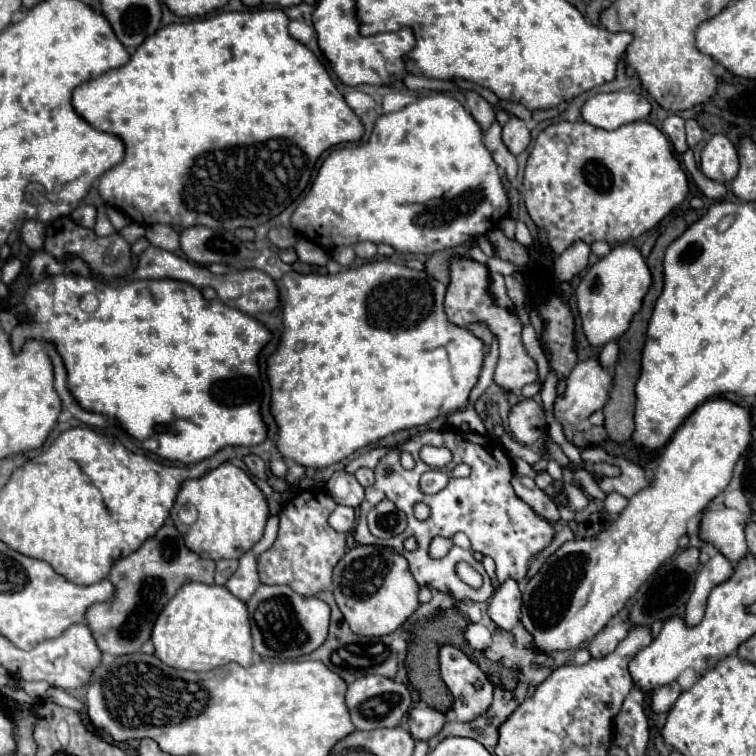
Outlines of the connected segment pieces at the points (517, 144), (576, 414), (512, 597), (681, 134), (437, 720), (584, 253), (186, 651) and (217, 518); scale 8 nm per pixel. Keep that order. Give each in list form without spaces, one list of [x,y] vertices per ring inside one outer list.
[[[511,116],[511,120],[503,126],[503,142],[515,156],[521,154],[523,150],[527,150],[529,142],[531,142],[531,134],[521,118]]]
[[[591,356],[579,362],[567,378],[567,390],[555,400],[555,416],[561,424],[577,426],[601,410],[609,398],[613,376]]]
[[[507,580],[491,596],[489,616],[499,628],[513,630],[515,624],[519,622],[519,612],[521,612],[521,590],[519,590],[519,584],[515,580]]]
[[[671,114],[665,118],[663,122],[663,132],[669,136],[673,148],[683,154],[687,150],[687,142],[685,142],[685,120],[677,114]]]
[[[419,702],[415,708],[409,710],[407,716],[407,724],[409,724],[409,732],[413,734],[415,740],[429,740],[433,736],[437,736],[441,732],[441,728],[445,726],[447,716],[423,702]]]
[[[583,242],[571,244],[571,248],[567,248],[567,252],[563,252],[563,256],[555,258],[555,264],[553,264],[555,276],[561,282],[573,280],[587,266],[589,254],[591,254],[591,246],[589,244],[583,244]]]
[[[183,584],[157,616],[151,632],[151,642],[155,646],[155,656],[163,660],[163,664],[179,670],[207,672],[229,662],[249,666],[253,658],[247,606],[225,586],[217,584]]]
[[[225,462],[197,480],[185,480],[176,498],[179,519],[190,524],[183,530],[189,550],[209,560],[241,558],[263,536],[269,506],[259,486],[237,466]]]

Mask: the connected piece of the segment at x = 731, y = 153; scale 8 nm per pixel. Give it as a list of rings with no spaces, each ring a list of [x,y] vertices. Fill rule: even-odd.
[[[715,134],[701,150],[701,170],[707,178],[727,182],[739,172],[737,148],[725,134]]]

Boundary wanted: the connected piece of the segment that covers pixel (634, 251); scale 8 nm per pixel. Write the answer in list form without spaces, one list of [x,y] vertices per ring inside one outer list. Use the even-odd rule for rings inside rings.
[[[627,242],[613,246],[607,256],[603,256],[587,270],[587,274],[575,288],[575,298],[583,332],[591,346],[603,346],[619,338],[629,328],[629,322],[639,312],[643,296],[647,294],[651,282],[653,278],[645,264],[645,258],[641,256],[641,250]]]

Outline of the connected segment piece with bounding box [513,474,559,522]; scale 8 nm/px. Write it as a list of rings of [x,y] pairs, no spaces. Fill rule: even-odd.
[[[513,476],[513,488],[515,488],[515,494],[525,502],[529,504],[539,516],[543,516],[545,520],[549,522],[555,522],[559,520],[559,510],[557,510],[557,504],[535,484],[533,478],[527,478],[527,476]]]

